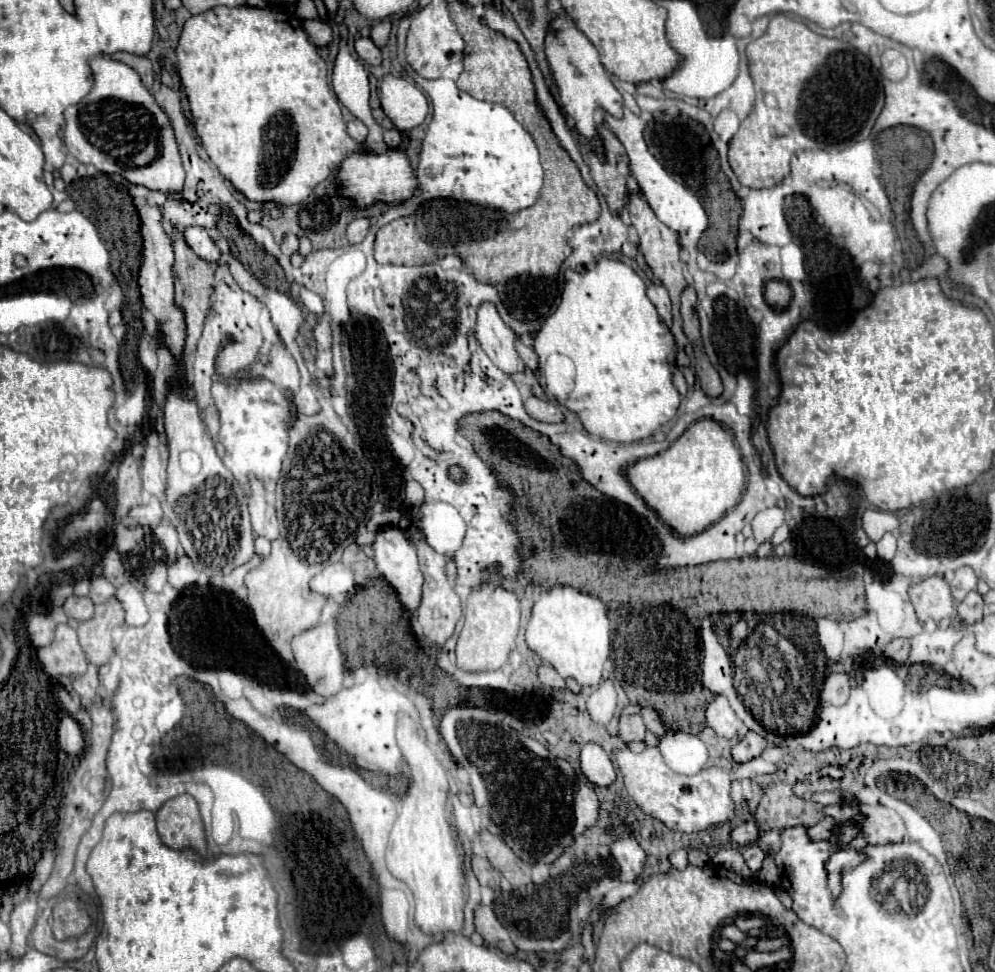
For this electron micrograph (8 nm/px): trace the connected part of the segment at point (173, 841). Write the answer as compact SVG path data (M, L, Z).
M189 793L165 801L163 807L155 813L155 819L159 837L167 847L171 849L193 847L197 849L197 853L207 855L207 843L199 807Z

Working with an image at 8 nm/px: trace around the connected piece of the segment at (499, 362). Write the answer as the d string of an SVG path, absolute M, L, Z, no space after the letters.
M489 301L481 303L477 309L475 337L489 359L505 373L515 373L523 369L523 361L515 349L515 333L503 323L497 307Z

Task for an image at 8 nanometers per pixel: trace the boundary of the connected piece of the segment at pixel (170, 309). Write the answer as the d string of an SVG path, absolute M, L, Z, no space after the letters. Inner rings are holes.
M135 199L135 207L141 215L141 235L143 235L143 265L139 271L139 291L143 305L157 317L159 329L163 331L163 343L171 349L175 357L181 355L185 343L185 321L181 311L173 301L173 247L169 235L161 227L161 211L159 207L147 205L143 199Z

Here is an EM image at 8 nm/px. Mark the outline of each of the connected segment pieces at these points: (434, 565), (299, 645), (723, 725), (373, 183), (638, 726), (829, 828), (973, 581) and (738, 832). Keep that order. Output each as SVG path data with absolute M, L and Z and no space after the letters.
M411 539L411 545L417 549L419 555L419 565L421 565L421 573L425 577L423 583L423 597L421 597L421 605L417 609L417 627L423 635L423 639L427 643L433 643L437 647L443 647L445 641L453 635L453 629L461 617L461 605L459 605L459 597L453 591L453 587L447 581L447 573L445 573L445 565L451 561L451 557L437 553L435 549L431 549L427 545L425 539Z
M333 621L317 625L293 639L293 655L297 661L297 669L305 675L311 689L323 697L337 693L343 687L343 673L345 673L345 655L339 649L335 625Z
M715 697L707 711L705 711L705 717L707 717L707 725L721 737L725 739L735 739L739 737L739 729L743 725L743 721L735 715L735 711L731 709L729 701L725 697Z
M389 151L385 155L351 153L341 165L341 173L337 173L337 181L341 183L339 193L351 197L353 201L361 201L361 205L371 205L379 199L395 203L411 197L417 191L417 179L403 151Z
M625 715L619 721L619 737L625 743L633 743L633 741L643 741L647 733L647 727L643 723L643 719L639 715Z
M823 817L817 825L807 829L807 835L813 841L825 841L825 839L829 839L829 833L833 833L833 819L831 817Z
M971 567L957 569L955 575L953 575L953 579L951 579L951 591L953 591L955 601L959 603L959 601L965 599L965 595L969 591L975 591L977 589L977 581L979 579L977 579L977 575L975 575L975 571Z
M743 821L743 823L735 825L731 831L731 841L735 841L739 847L755 843L757 837L759 837L759 831L757 831L755 821Z

